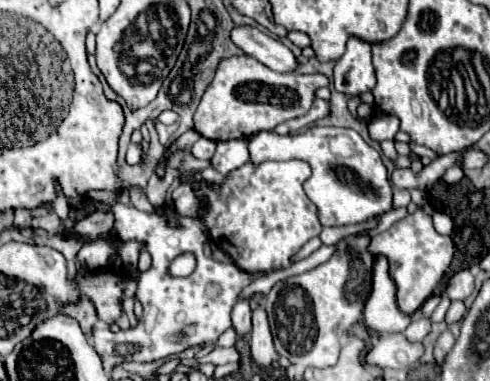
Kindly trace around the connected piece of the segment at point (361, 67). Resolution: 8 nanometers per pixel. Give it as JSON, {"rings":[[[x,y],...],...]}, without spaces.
{"rings":[[[349,37],[347,51],[335,65],[335,89],[345,95],[359,95],[375,87],[371,45],[359,37]]]}

